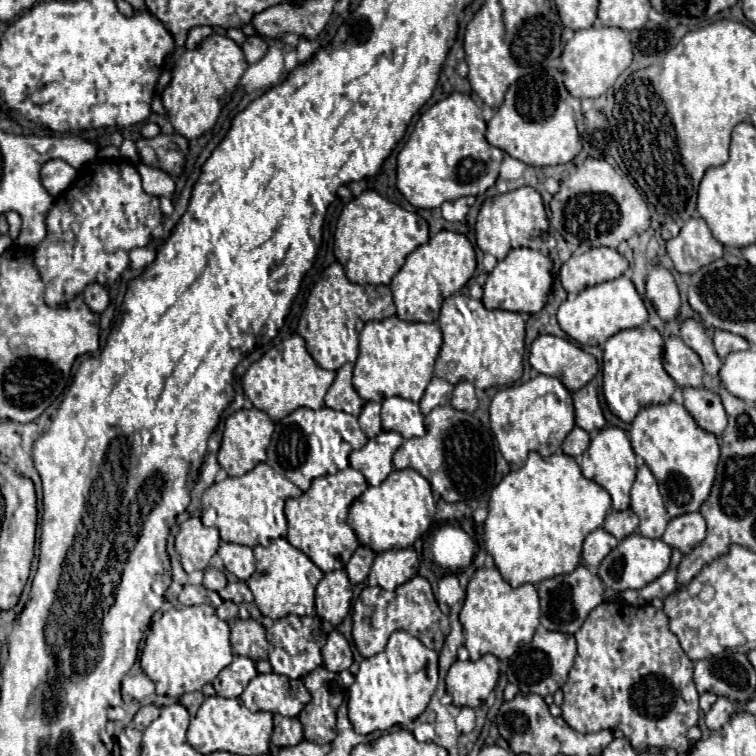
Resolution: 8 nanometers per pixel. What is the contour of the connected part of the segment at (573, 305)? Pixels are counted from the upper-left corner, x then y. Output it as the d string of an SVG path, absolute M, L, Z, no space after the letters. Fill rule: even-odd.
M628 276L608 280L582 290L578 296L566 300L558 308L560 328L582 346L604 346L604 342L620 330L640 328L648 322L648 310Z

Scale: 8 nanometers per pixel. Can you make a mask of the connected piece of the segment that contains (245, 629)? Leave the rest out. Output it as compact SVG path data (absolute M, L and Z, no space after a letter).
M236 620L230 636L232 654L234 656L248 656L252 660L268 658L268 640L266 630L256 620Z

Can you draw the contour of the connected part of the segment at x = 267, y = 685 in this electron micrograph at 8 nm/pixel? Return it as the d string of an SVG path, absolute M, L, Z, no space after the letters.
M258 674L240 696L252 712L278 712L282 716L298 716L310 702L310 692L300 680L290 680L280 674Z

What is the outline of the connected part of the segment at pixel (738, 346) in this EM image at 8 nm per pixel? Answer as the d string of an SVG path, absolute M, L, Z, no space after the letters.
M716 330L716 332L714 332L714 348L716 348L716 354L718 354L720 358L726 358L730 352L748 350L750 344L748 344L746 338L738 336L738 334L724 332L724 330Z

